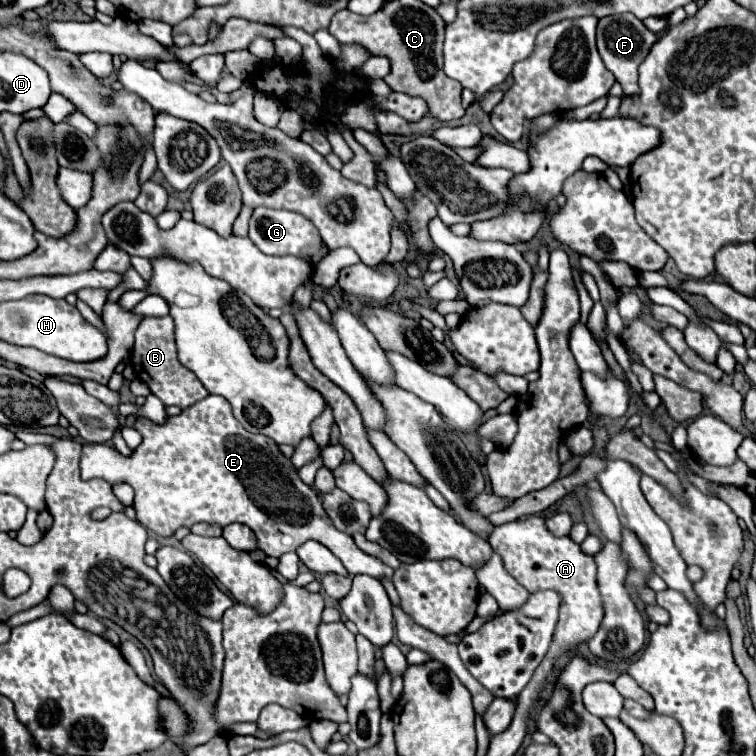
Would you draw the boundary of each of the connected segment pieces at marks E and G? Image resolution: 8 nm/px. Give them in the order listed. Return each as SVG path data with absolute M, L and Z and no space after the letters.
M223 396L199 400L179 416L171 416L163 426L137 420L135 428L143 434L143 442L131 458L121 456L107 444L85 444L81 478L131 484L135 490L137 520L149 532L173 536L177 528L191 528L197 522L219 526L239 522L253 530L257 546L265 556L279 558L285 552L295 552L303 542L315 540L327 546L353 576L393 576L391 568L355 548L353 538L333 526L317 494L301 482L297 468L293 464L289 466L289 458L281 454L279 446L273 446L273 440L263 434L247 432L235 420L231 404Z
M255 208L251 222L249 222L249 238L253 240L255 246L259 246L265 254L271 256L299 256L307 260L311 266L317 266L319 260L329 252L329 248L323 244L317 228L313 226L311 220L297 212L289 210L269 210L269 208Z

